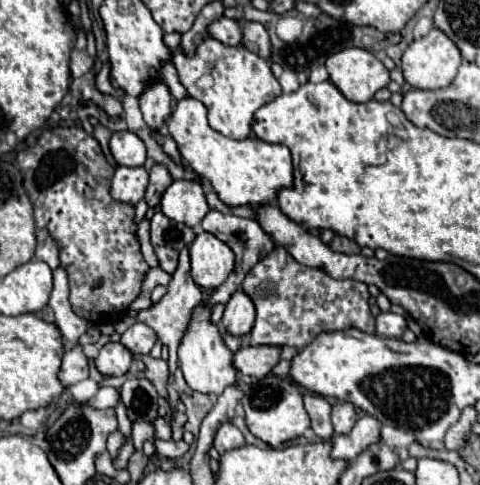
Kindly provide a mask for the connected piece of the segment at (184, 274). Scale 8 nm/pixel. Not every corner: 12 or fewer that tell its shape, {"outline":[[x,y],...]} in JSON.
{"outline":[[187,247],[165,297],[135,318],[114,323],[121,335],[141,322],[155,331],[177,363],[179,341],[201,301],[189,273]]}

